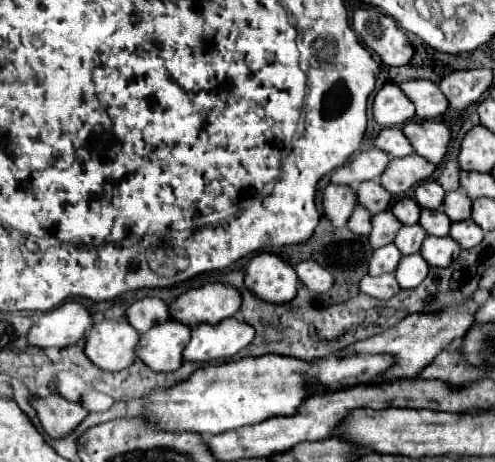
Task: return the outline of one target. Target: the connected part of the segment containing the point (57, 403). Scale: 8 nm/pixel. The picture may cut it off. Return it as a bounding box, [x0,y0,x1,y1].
[30,392,88,438]

